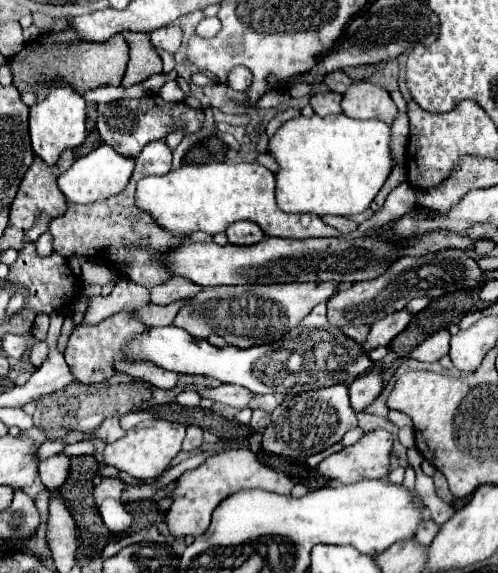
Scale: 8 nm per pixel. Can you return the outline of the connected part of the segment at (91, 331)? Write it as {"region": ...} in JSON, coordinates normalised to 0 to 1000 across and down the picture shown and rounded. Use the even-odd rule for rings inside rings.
{"region":[[[237,543],[225,553],[193,564],[193,567],[153,567],[133,599],[129,623],[161,668],[213,668],[233,651],[233,644],[229,644],[233,630],[265,630],[253,623],[249,602],[265,588],[281,585],[289,574],[293,574],[289,564],[269,557],[269,550],[261,543]]]}

